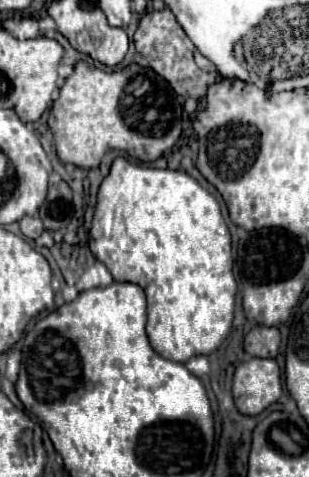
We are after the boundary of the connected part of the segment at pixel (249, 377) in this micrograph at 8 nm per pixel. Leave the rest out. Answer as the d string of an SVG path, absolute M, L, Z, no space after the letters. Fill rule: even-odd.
M250 358L242 362L234 372L232 386L236 408L254 416L274 404L282 394L280 368L272 358Z

